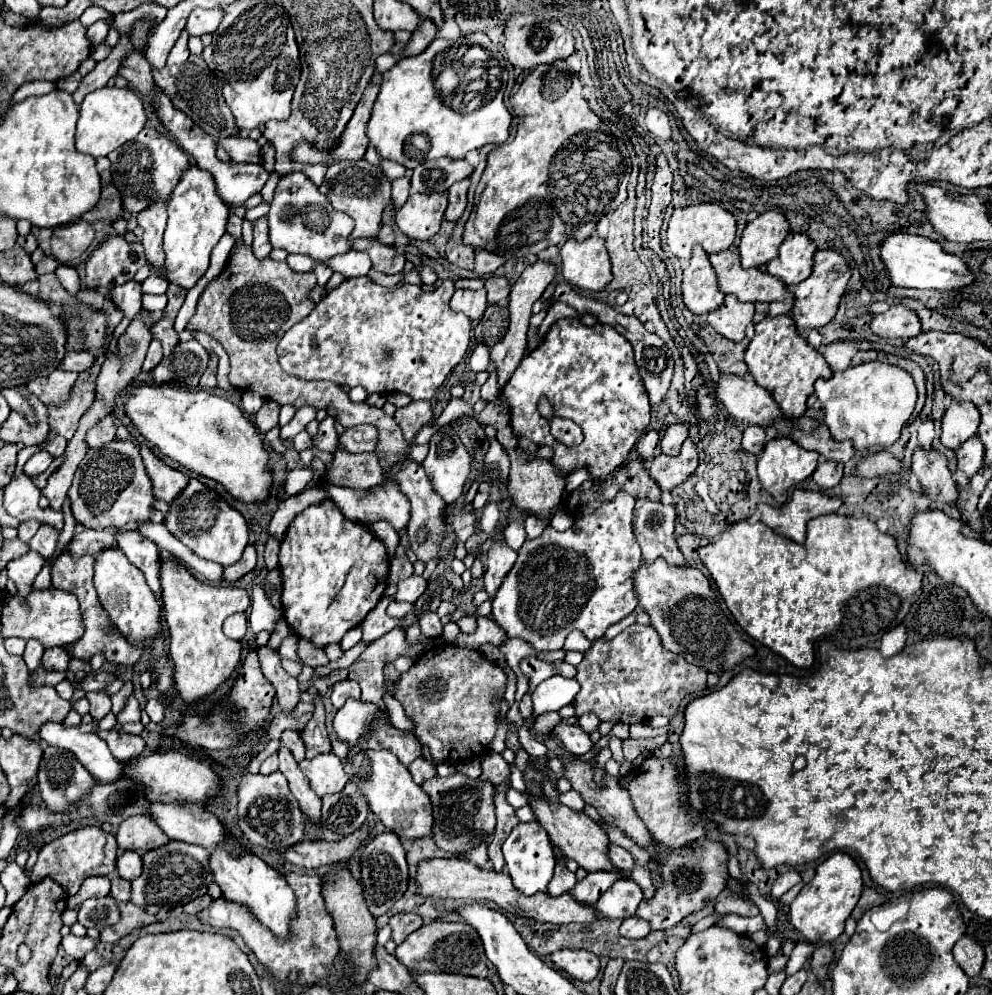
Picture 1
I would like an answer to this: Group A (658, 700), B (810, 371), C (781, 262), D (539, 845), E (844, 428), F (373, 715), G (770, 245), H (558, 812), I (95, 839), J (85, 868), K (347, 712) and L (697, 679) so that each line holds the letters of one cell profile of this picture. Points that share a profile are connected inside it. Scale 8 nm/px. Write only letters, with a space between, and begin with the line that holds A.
A L
B
C
D
E
F K
G
H
I J

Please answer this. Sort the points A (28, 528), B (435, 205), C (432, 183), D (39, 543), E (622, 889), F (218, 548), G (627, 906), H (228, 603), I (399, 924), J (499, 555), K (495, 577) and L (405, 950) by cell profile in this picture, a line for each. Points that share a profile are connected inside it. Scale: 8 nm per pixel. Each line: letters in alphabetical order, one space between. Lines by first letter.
A
B
C
D
E G
F
H
I
J K
L

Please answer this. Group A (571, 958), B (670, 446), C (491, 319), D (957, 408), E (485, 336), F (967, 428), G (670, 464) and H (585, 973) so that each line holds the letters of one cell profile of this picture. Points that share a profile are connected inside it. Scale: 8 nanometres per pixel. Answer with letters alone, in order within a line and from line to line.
A H
B
C E
D F
G

